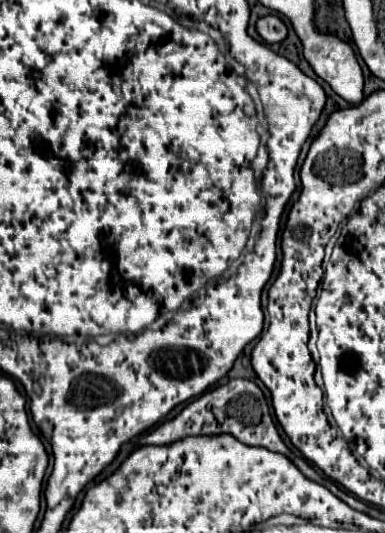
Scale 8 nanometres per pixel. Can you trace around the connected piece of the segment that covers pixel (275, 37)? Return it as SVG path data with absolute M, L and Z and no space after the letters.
M263 16L263 18L259 18L257 24L255 24L255 30L267 44L281 42L287 36L287 28L277 16Z

